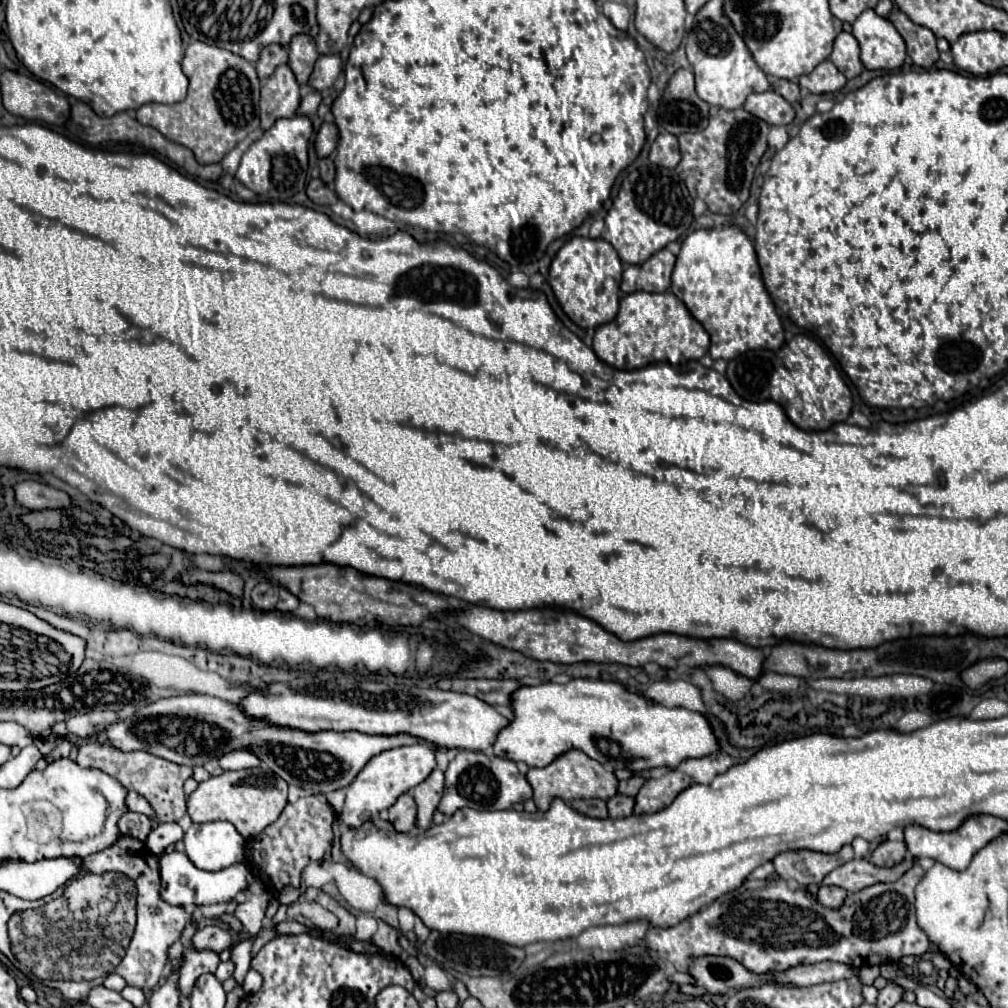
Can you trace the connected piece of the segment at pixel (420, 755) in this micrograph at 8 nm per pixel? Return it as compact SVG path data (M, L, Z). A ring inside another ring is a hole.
M423 743L389 749L389 751L383 751L383 753L375 755L363 767L363 771L355 777L355 781L349 785L347 799L345 799L345 809L341 813L341 819L349 827L363 825L373 815L379 815L383 809L389 809L399 795L403 795L409 789L413 789L415 785L423 783L435 767L437 767L435 751L429 745L423 745Z

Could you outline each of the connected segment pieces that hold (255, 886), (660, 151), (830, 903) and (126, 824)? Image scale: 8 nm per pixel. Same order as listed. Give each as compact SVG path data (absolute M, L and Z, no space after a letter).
M253 881L243 893L245 893L245 903L237 905L235 917L243 923L245 933L255 935L261 931L261 921L265 917L265 909L271 899L271 893L265 889L261 881Z
M661 133L655 143L651 145L649 151L649 161L653 165L659 167L667 167L667 169L675 169L681 161L681 153L679 153L679 143L677 137L671 133Z
M819 885L819 889L817 889L817 901L825 907L831 907L831 909L841 907L845 895L847 895L845 889L831 887L831 885Z
M127 811L127 813L119 819L119 829L121 829L123 835L135 837L135 839L139 839L139 841L145 841L145 839L147 839L147 833L153 829L153 825L151 825L151 819L149 819L147 815Z

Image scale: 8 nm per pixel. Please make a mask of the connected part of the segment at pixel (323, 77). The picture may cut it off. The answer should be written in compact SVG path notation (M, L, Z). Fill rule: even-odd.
M335 53L335 55L321 55L315 63L315 71L309 79L309 85L317 91L323 91L327 87L331 87L335 83L335 79L339 77L343 69L343 61L341 61L341 55Z

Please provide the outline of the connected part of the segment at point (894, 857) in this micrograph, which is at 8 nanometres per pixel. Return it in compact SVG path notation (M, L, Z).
M883 841L869 857L869 861L873 865L879 865L879 867L891 867L891 865L897 865L899 861L903 861L907 853L907 847L905 843L897 843L897 841Z

